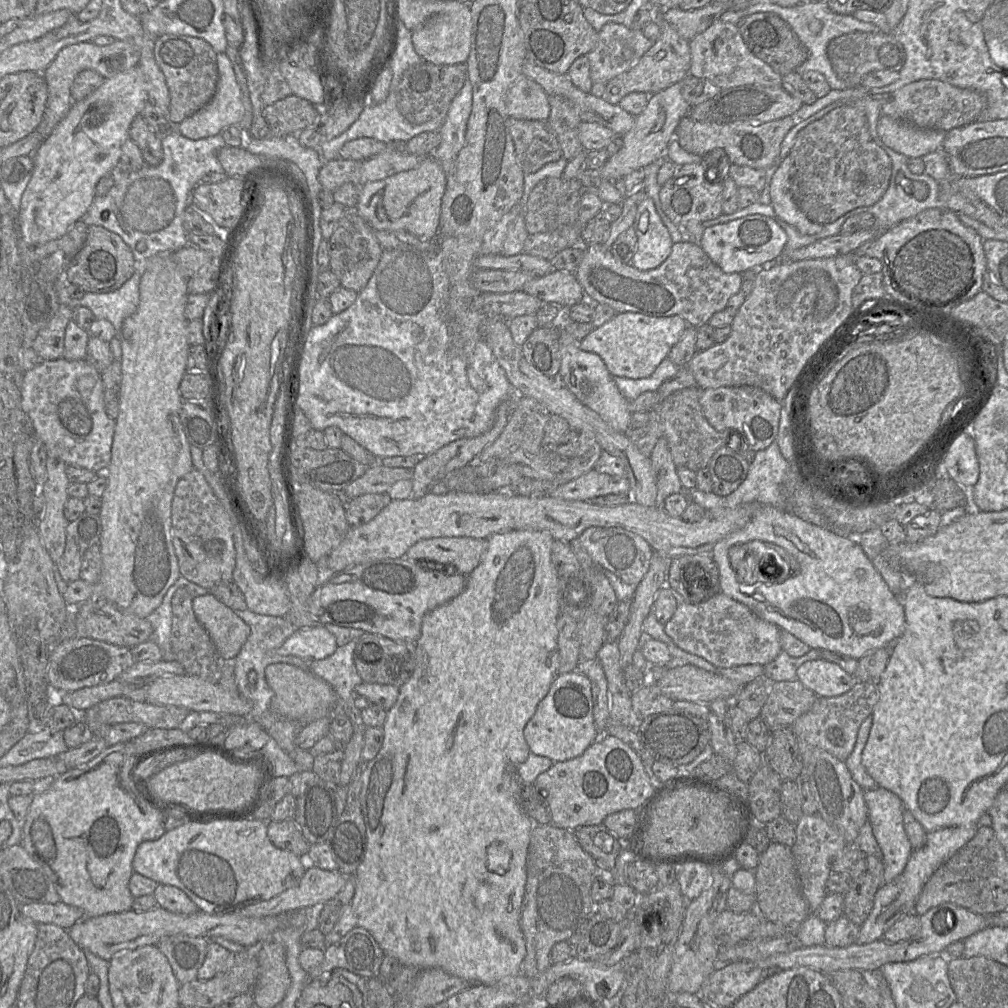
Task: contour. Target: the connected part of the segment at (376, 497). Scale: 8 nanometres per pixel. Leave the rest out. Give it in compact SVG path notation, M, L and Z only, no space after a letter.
M387 493L363 494L345 502L345 515L349 526L360 526L376 517L391 501Z

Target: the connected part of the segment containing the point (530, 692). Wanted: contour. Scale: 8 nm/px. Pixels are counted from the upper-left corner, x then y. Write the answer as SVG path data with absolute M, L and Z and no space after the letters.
M512 530L504 533L496 533L487 538L487 548L477 567L467 575L466 586L461 594L446 604L443 604L428 612L421 625L421 633L416 640L416 665L410 678L399 687L399 695L395 704L387 711L385 722L382 726L384 732L383 744L371 761L362 764L360 803L366 826L366 852L361 864L355 873L355 893L351 902L357 917L357 926L368 930L384 951L384 956L389 955L399 960L402 965L414 966L421 970L440 968L445 972L460 977L470 984L493 985L507 976L515 976L521 973L521 965L526 956L526 941L520 927L522 903L526 892L527 882L527 854L530 843L530 835L534 822L527 816L517 803L512 792L512 778L519 766L528 758L529 747L524 738L524 728L534 715L540 701L547 695L550 686L558 674L559 647L557 620L560 615L560 578L551 559L551 548L554 537L547 530Z

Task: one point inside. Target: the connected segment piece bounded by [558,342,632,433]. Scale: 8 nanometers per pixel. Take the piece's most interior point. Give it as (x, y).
(584, 373)

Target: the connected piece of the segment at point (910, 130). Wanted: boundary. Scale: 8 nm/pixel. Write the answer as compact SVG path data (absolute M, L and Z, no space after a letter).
M881 115L877 131L884 145L908 158L922 158L942 149L946 132L919 129L910 123Z

